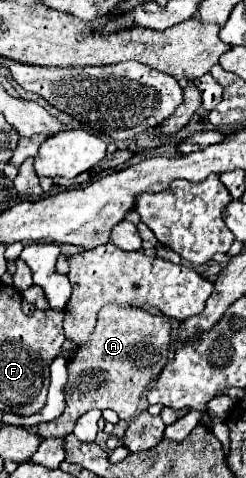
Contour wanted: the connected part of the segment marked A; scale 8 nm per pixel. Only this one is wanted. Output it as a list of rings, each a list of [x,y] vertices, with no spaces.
[[[105,305],[97,317],[97,327],[89,345],[79,347],[69,359],[67,409],[51,423],[39,425],[43,437],[65,437],[75,421],[89,409],[113,409],[119,419],[133,419],[143,389],[163,371],[171,347],[171,321],[143,309]]]

